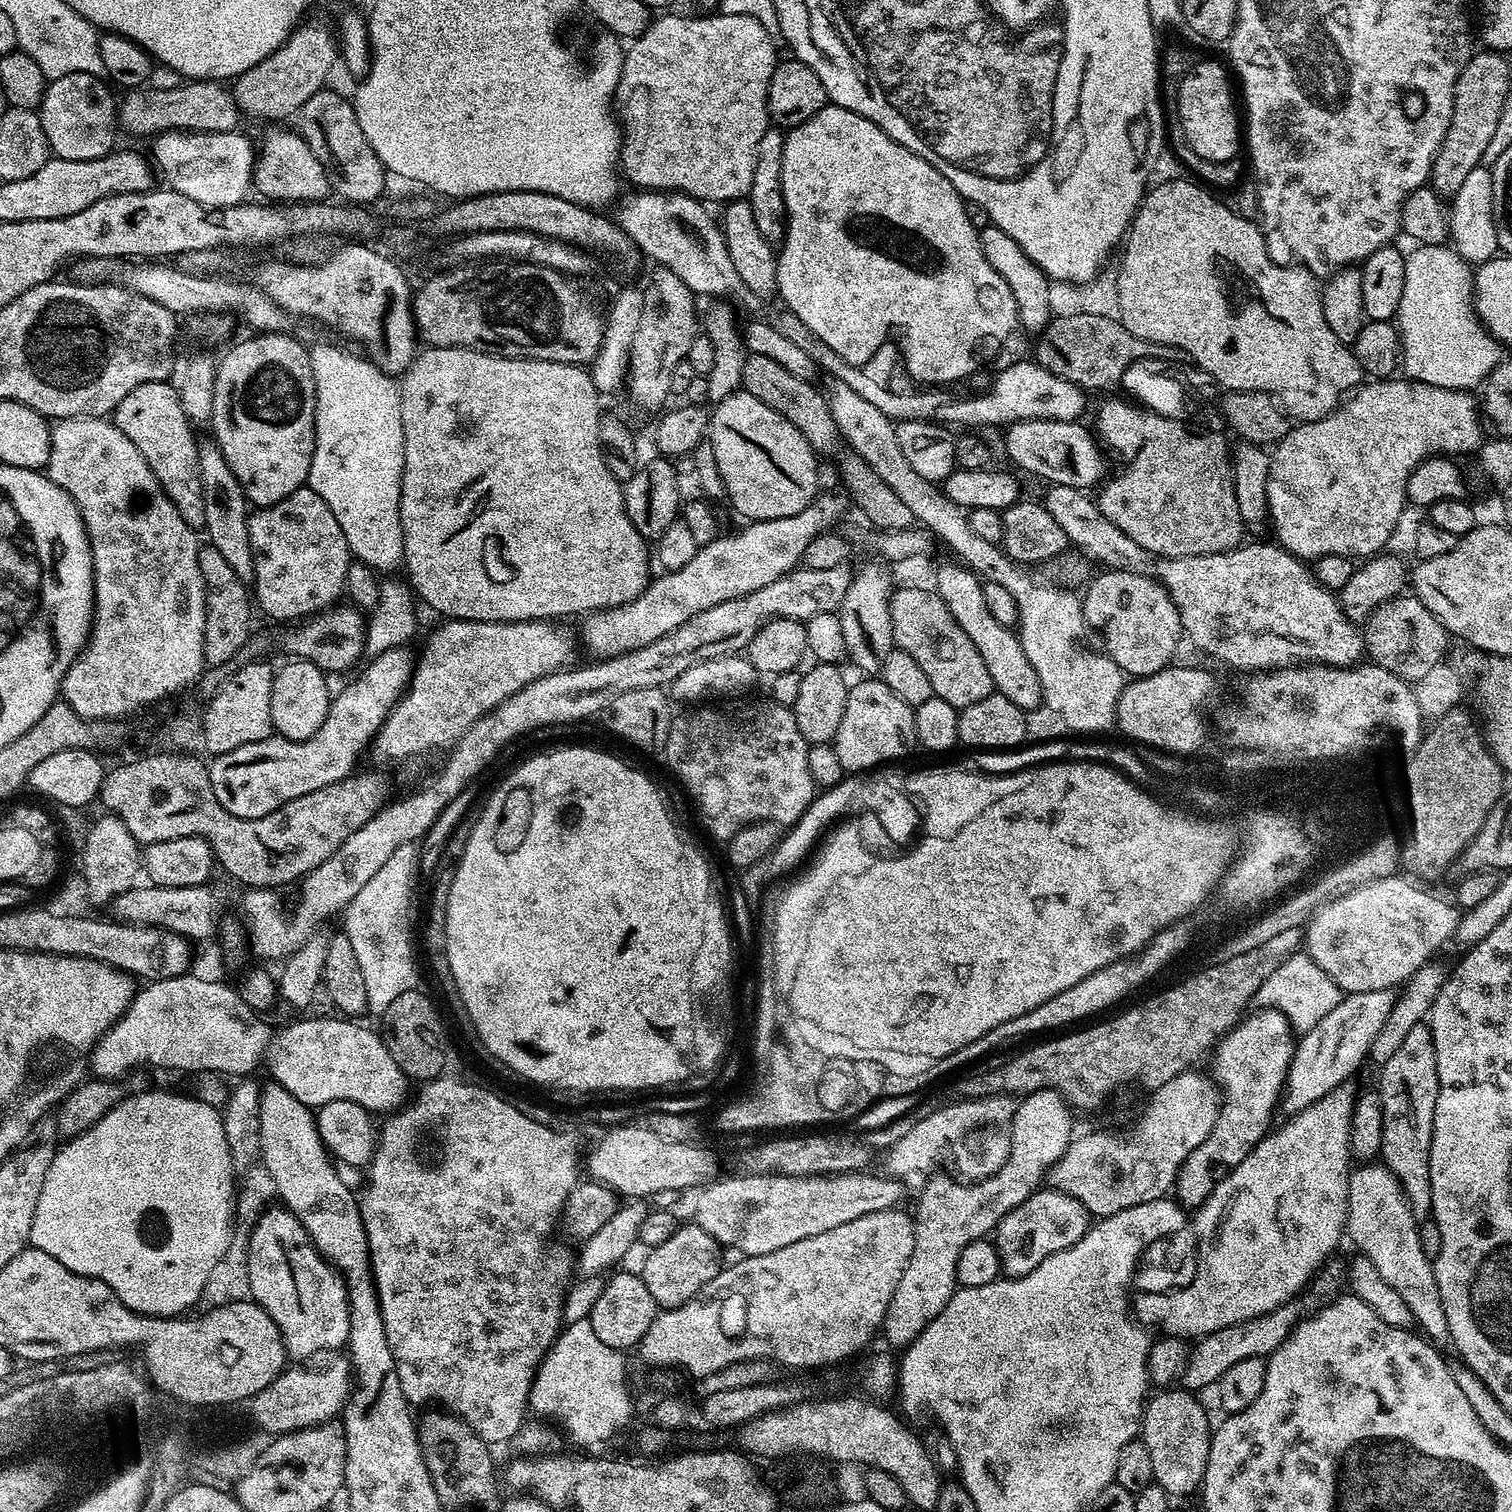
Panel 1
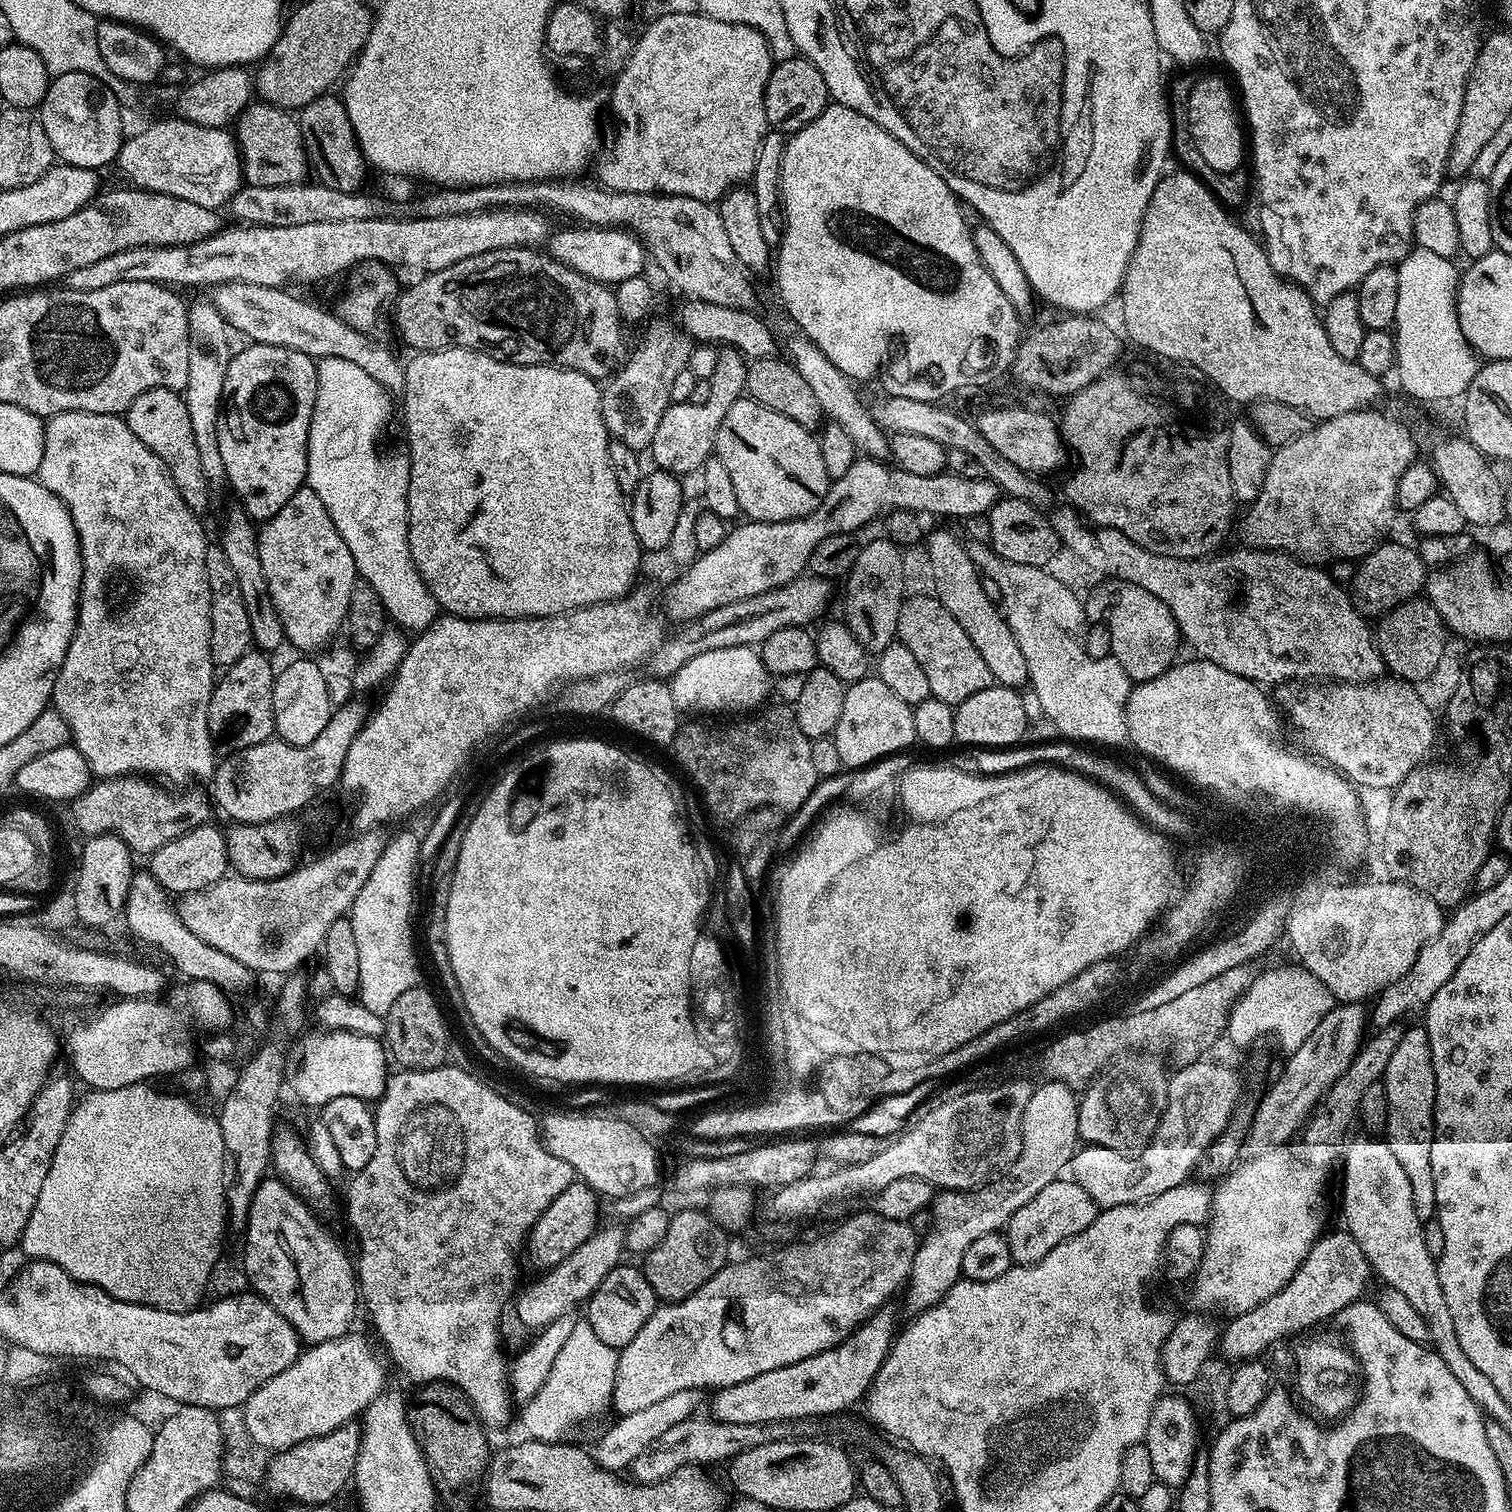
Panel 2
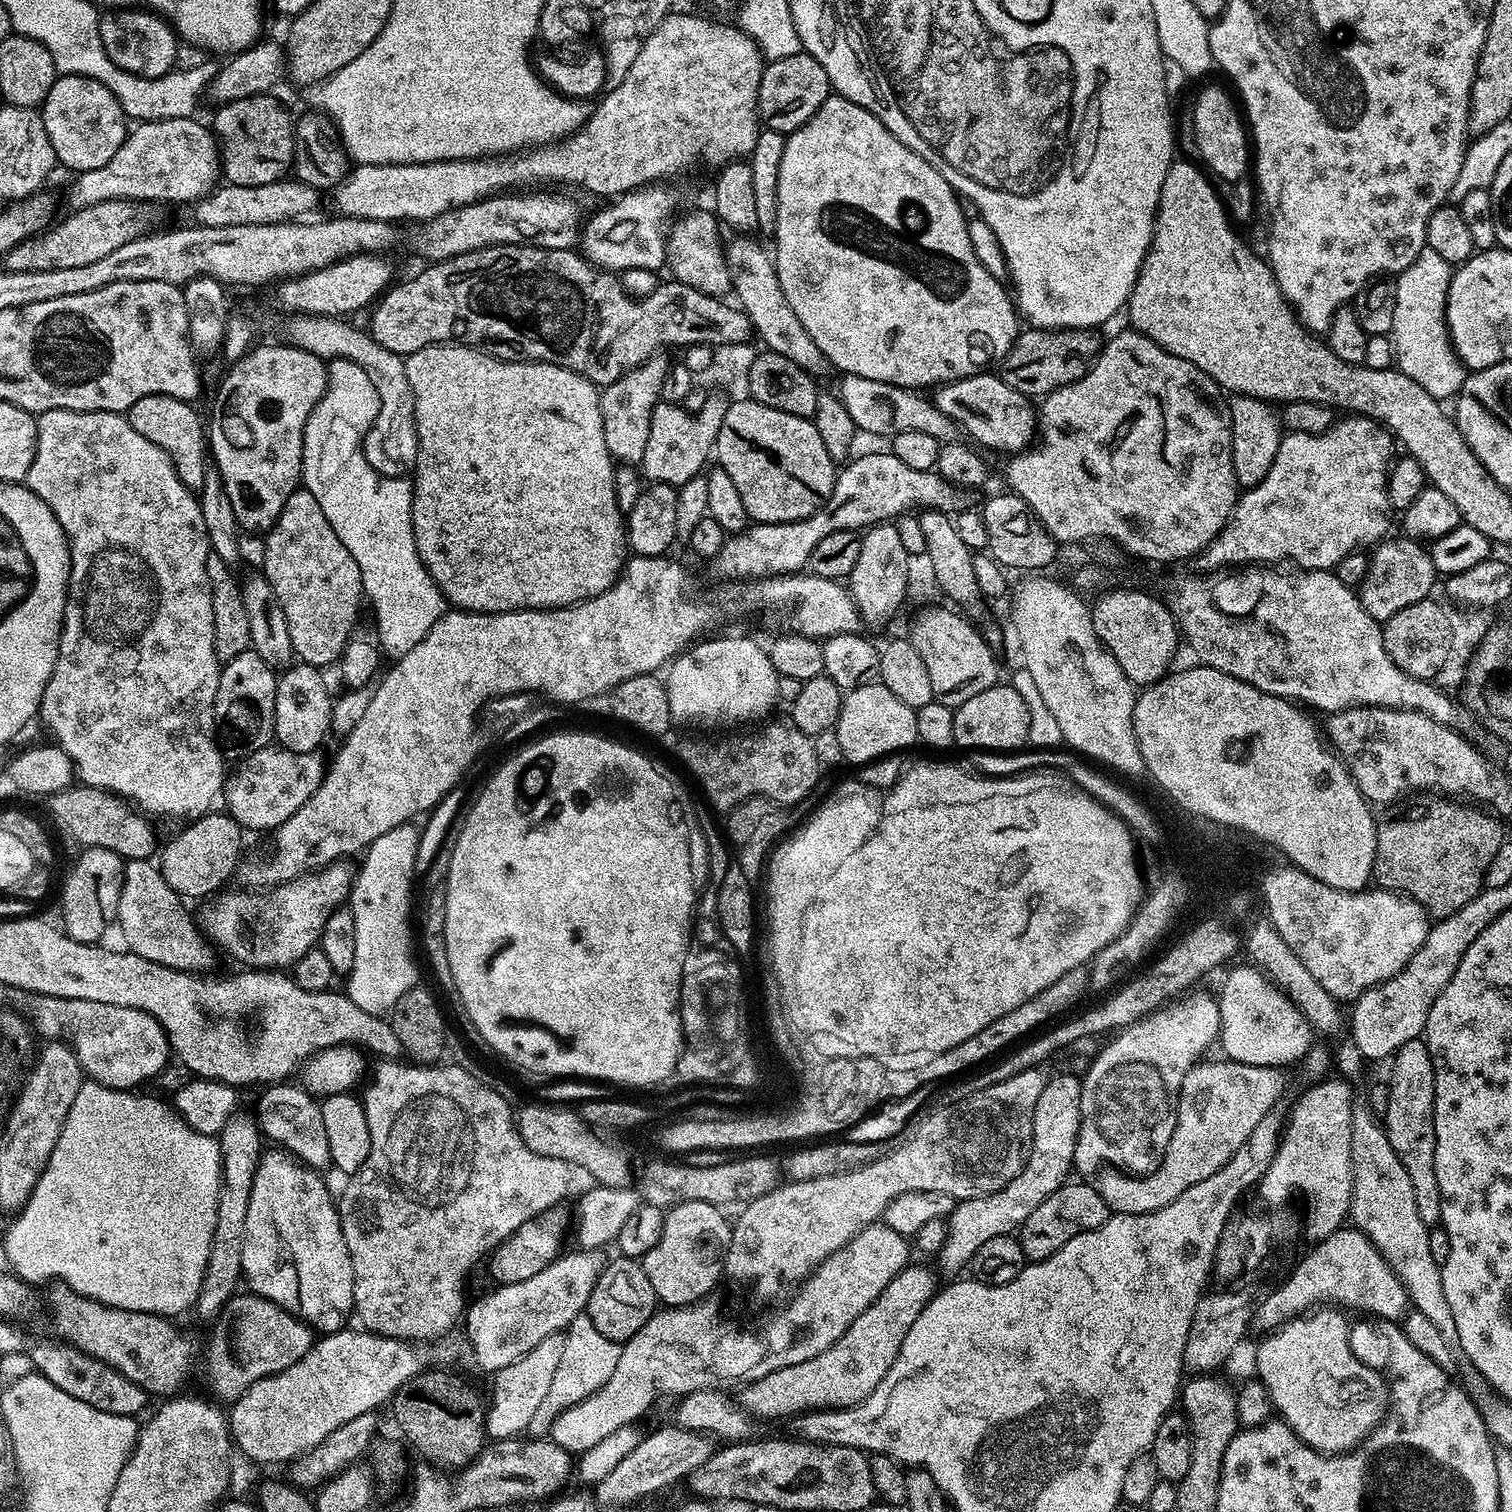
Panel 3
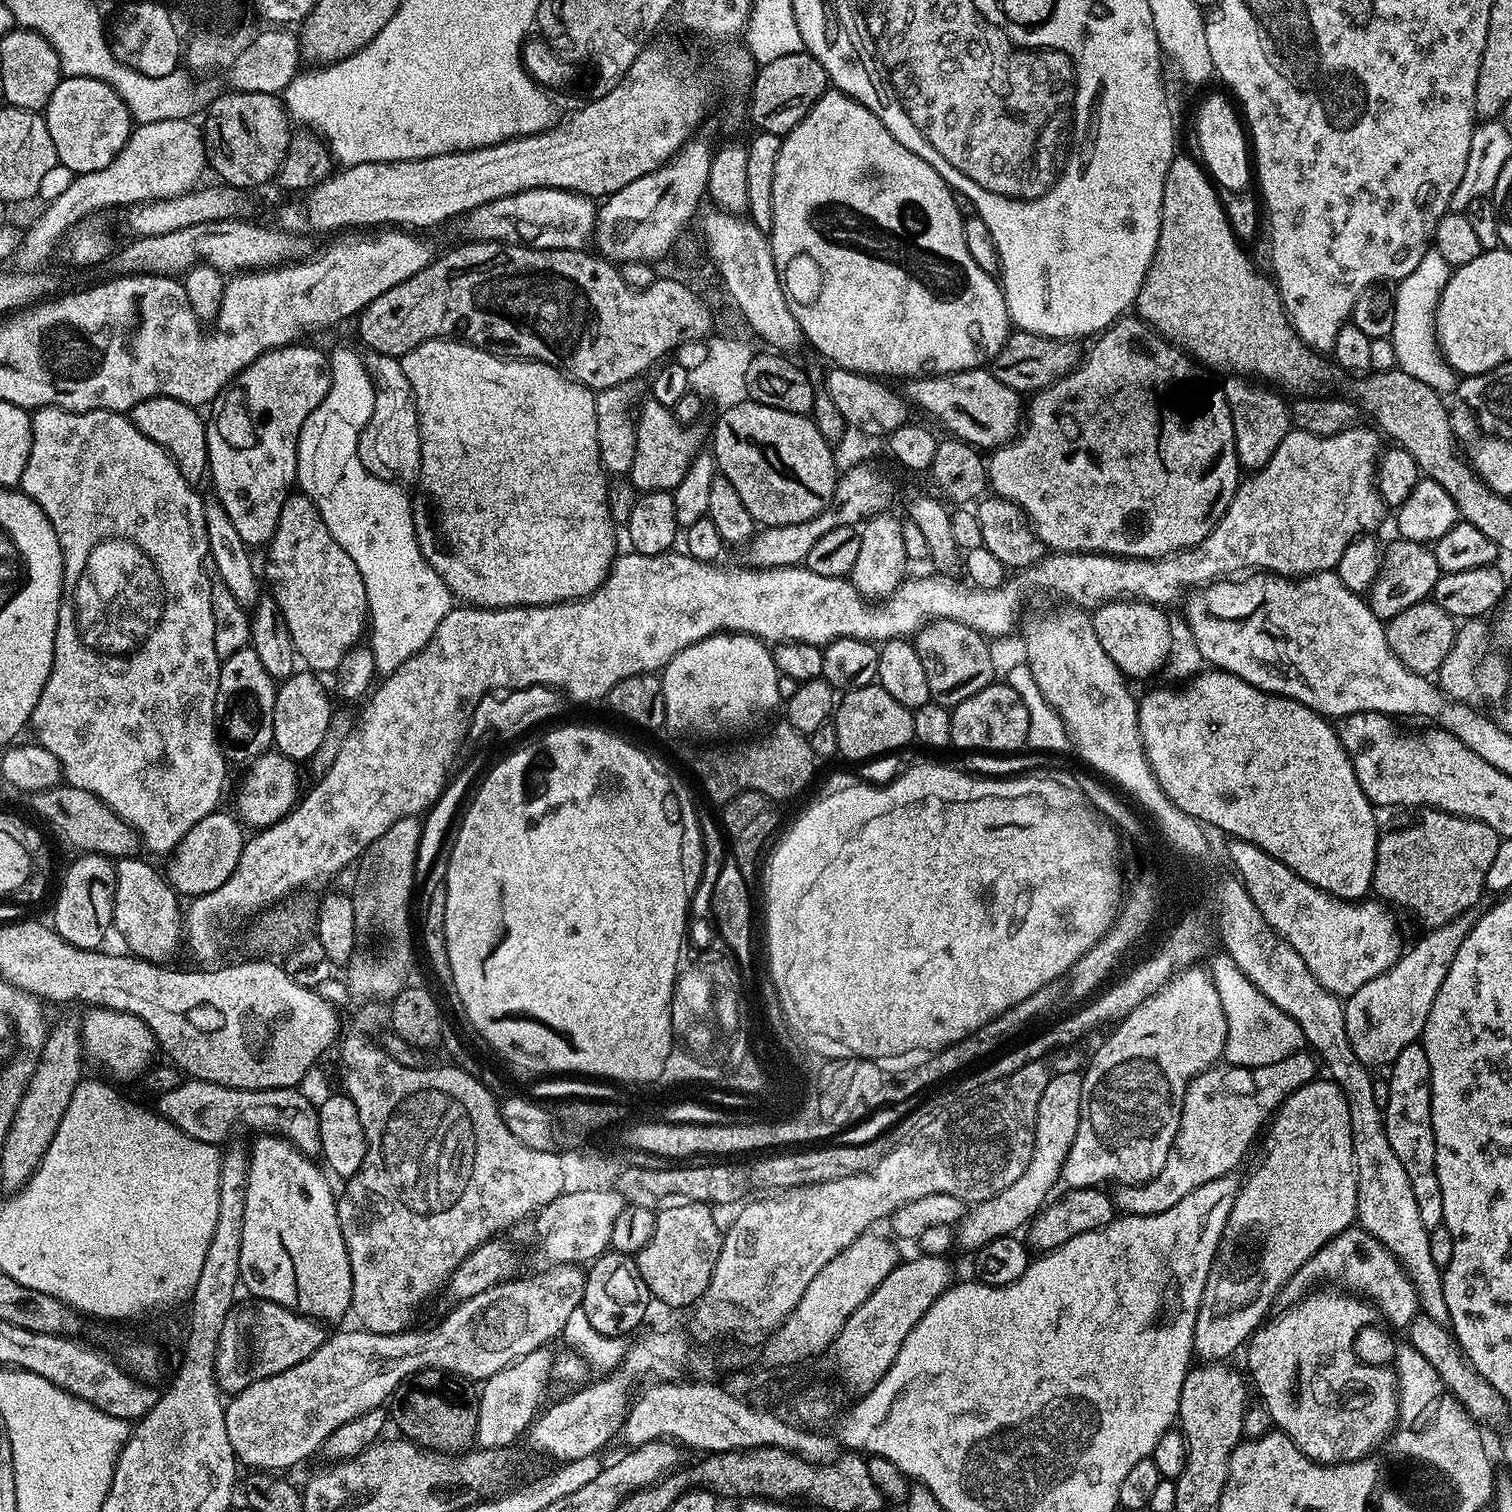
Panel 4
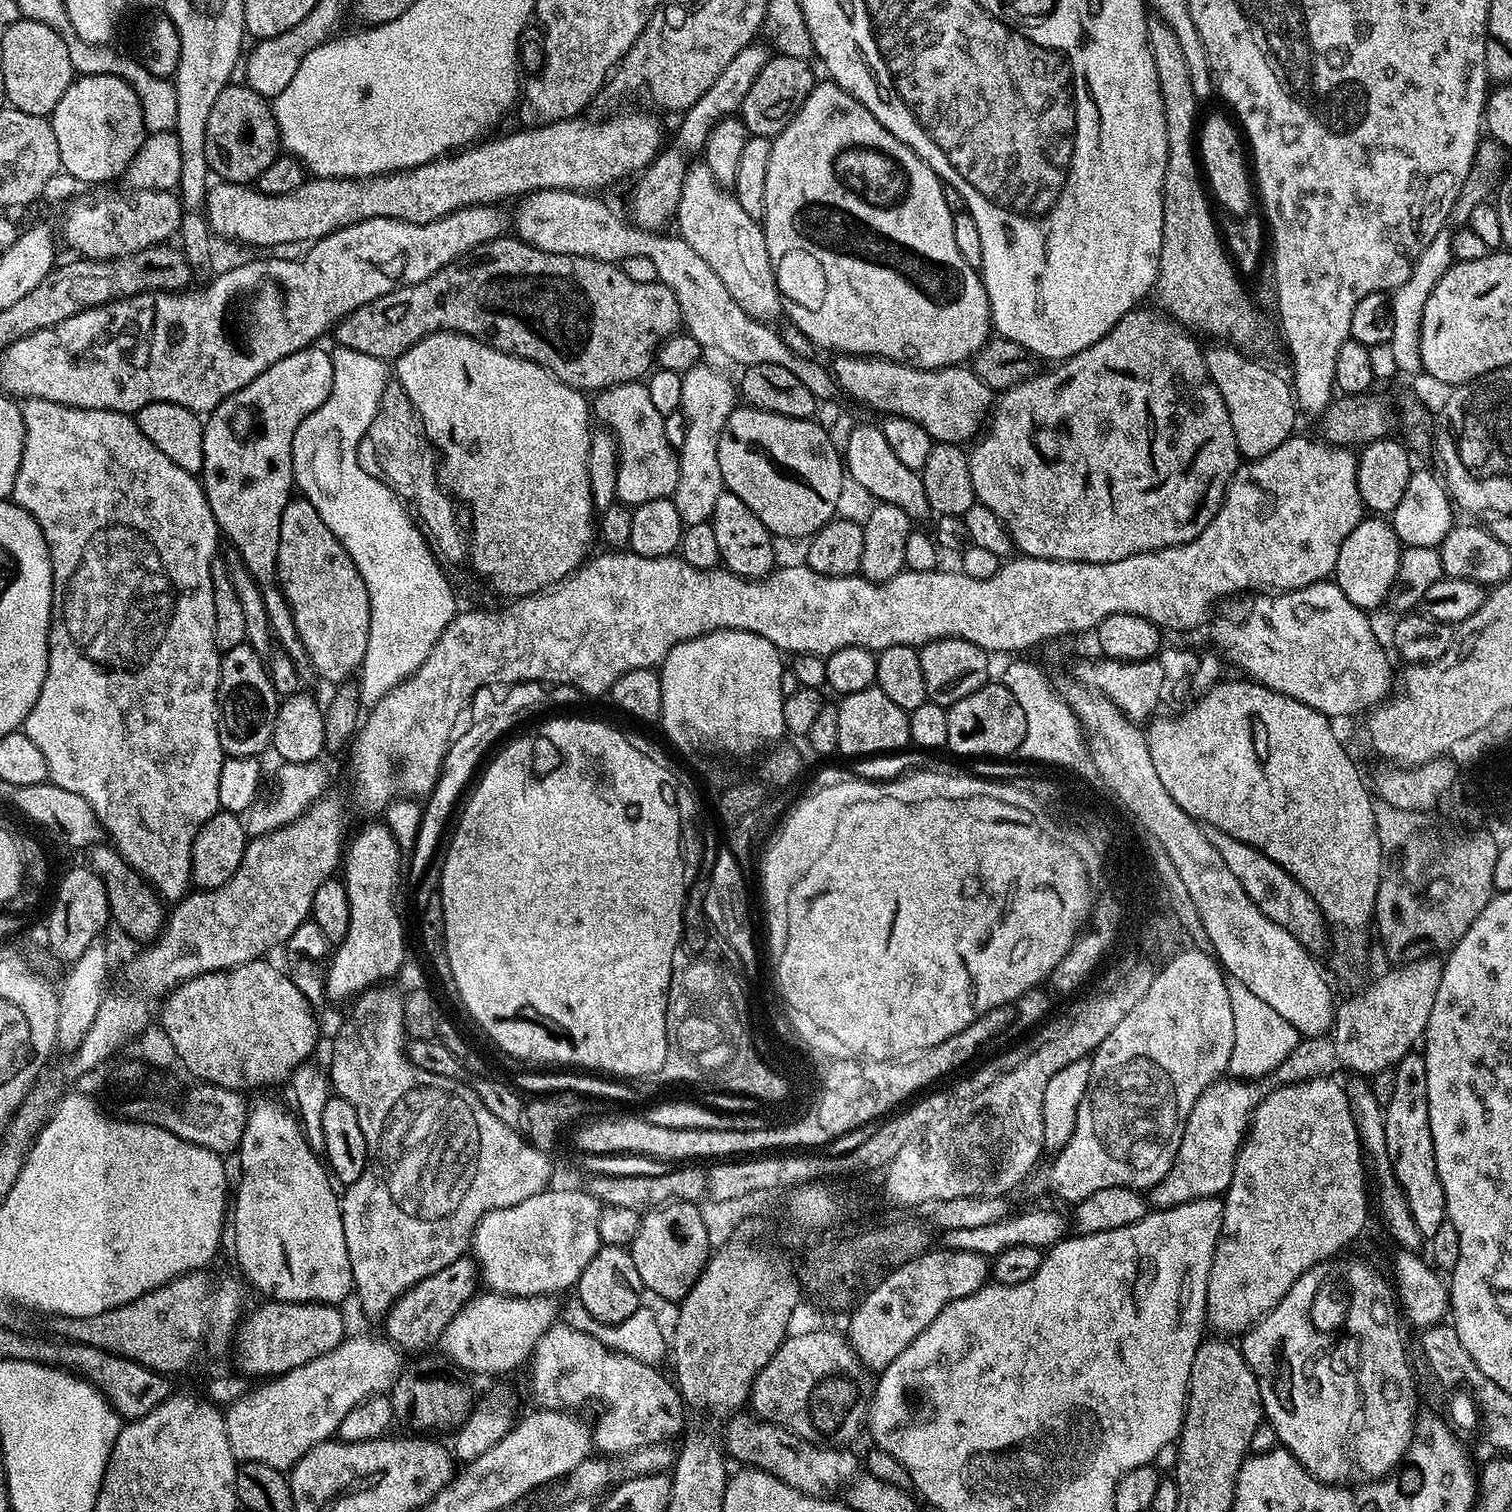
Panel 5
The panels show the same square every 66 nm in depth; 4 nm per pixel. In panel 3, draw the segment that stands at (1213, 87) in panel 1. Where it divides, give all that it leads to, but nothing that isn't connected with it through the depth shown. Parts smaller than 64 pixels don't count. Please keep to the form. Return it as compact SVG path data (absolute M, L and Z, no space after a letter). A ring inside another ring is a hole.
M1220 88L1202 89L1196 96L1196 105L1192 108L1190 122L1194 126L1199 159L1204 159L1203 167L1220 180L1240 182L1243 181L1240 179L1243 178L1244 171L1247 168L1249 171L1250 168L1250 136L1246 131L1241 109L1237 101L1233 100Z

